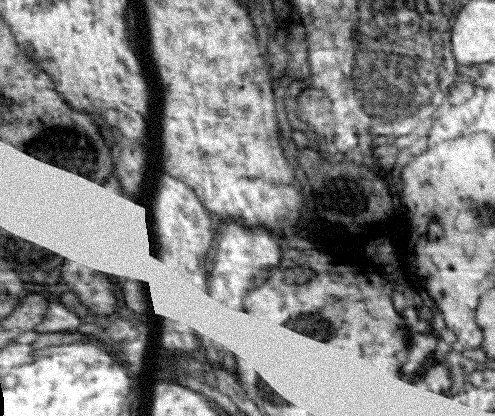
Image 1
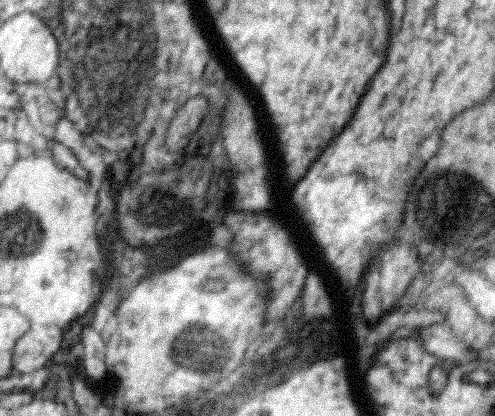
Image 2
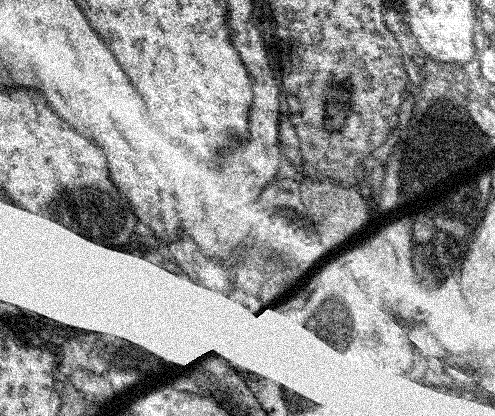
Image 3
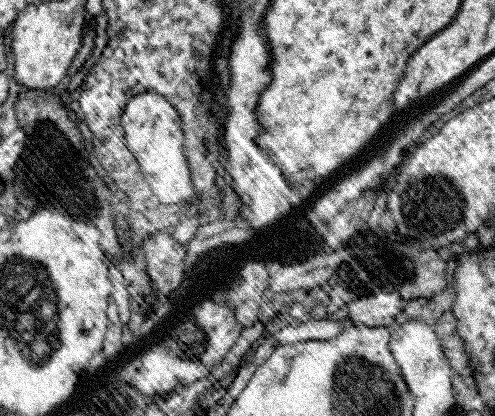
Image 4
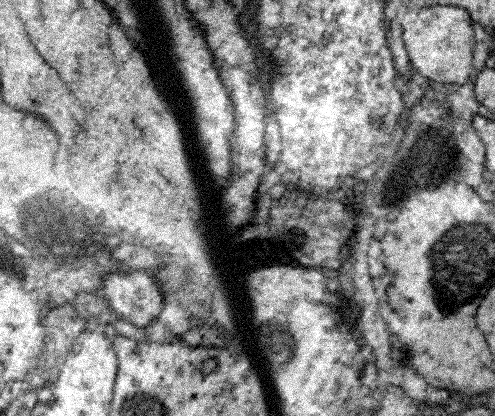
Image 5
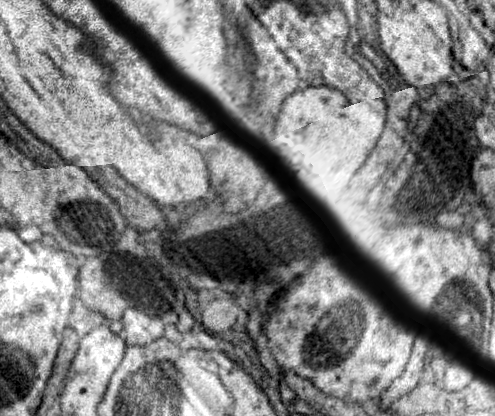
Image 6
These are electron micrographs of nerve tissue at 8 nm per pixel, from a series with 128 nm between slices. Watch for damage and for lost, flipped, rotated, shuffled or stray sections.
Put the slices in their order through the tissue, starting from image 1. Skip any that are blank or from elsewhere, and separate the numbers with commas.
1, 2, 5, 3, 4, 6

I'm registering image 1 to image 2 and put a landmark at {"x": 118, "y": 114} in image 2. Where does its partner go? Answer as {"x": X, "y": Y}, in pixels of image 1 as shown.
{"x": 387, "y": 101}

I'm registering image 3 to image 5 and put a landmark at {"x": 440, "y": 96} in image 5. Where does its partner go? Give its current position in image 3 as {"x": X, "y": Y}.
{"x": 453, "y": 76}

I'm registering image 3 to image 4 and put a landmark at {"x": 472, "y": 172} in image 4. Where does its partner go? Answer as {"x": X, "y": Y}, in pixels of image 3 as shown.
{"x": 50, "y": 189}

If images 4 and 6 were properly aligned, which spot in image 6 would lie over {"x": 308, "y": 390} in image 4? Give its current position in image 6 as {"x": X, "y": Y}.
{"x": 200, "y": 404}

